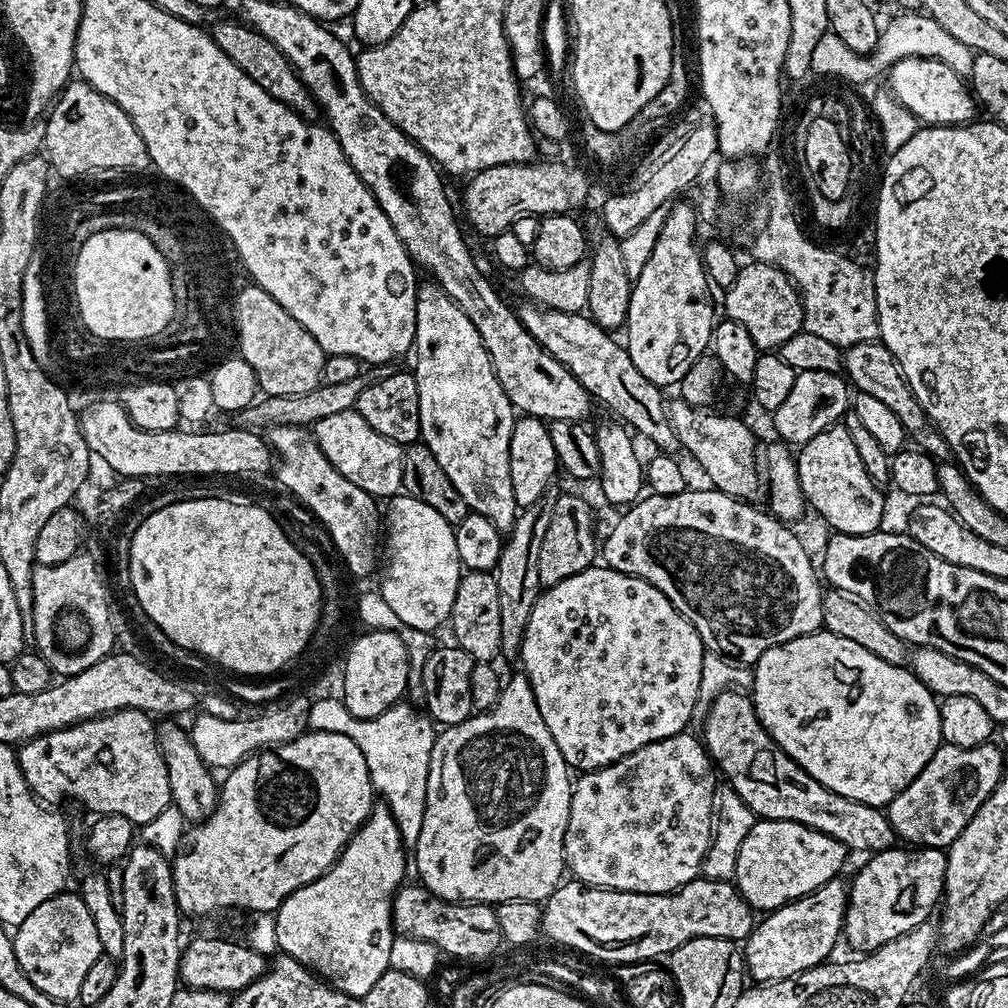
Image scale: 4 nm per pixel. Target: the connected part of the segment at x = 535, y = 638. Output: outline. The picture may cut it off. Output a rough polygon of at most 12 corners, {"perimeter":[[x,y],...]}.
{"perimeter":[[650,582],[541,591],[518,660],[569,769],[693,723],[705,651]]}

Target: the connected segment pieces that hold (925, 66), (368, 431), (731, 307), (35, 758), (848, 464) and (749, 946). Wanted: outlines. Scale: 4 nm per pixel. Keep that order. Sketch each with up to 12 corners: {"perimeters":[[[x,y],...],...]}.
{"perimeters":[[[899,60],[891,95],[924,126],[977,119],[965,77],[942,61]],[[355,410],[314,426],[322,454],[354,486],[391,498],[404,448]],[[749,262],[724,296],[761,350],[804,326],[800,291],[774,265]],[[133,708],[18,748],[37,800],[148,824],[172,803]],[[842,426],[799,445],[812,508],[861,536],[884,520],[884,496]],[[828,880],[771,909],[743,941],[761,985],[825,963],[849,885]]]}

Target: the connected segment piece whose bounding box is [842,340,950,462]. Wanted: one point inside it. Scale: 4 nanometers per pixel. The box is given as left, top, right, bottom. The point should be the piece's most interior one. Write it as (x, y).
(869, 367)

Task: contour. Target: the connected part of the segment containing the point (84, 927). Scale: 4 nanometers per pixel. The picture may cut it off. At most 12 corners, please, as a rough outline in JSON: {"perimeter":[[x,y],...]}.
{"perimeter":[[76,890],[37,906],[11,939],[42,994],[79,1001],[102,955]]}

